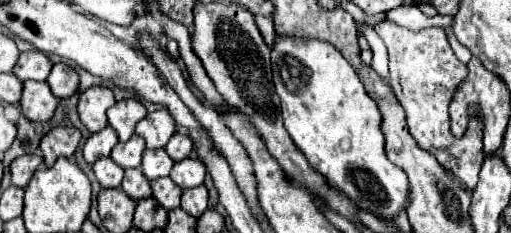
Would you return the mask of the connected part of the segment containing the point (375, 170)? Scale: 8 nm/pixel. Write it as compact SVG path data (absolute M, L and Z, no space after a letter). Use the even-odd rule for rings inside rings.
M276 35L272 79L282 101L284 127L312 169L352 197L360 209L382 217L398 215L408 199L407 176L400 167L388 163L380 109L342 53L326 41ZM340 141L348 141L348 145L340 145Z

